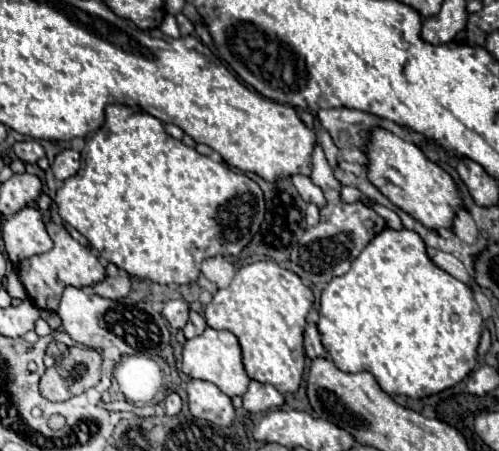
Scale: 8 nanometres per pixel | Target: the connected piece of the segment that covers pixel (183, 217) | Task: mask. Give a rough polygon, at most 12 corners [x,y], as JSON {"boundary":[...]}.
{"boundary":[[125,104],[59,216],[167,286],[257,234],[251,178]]}

